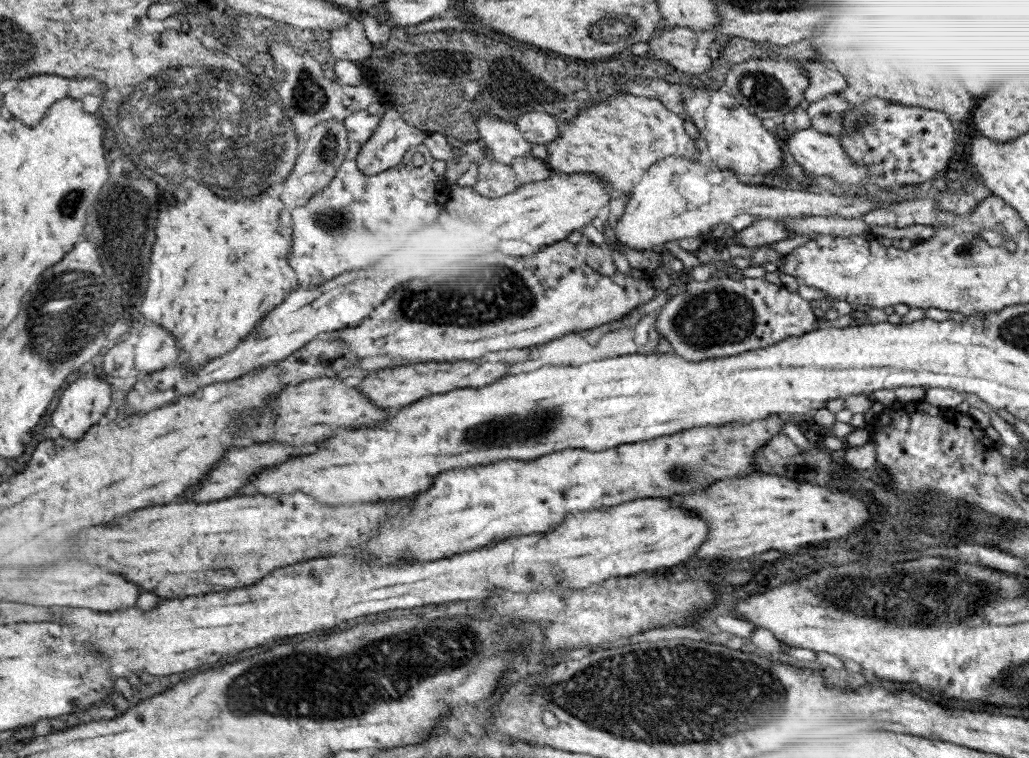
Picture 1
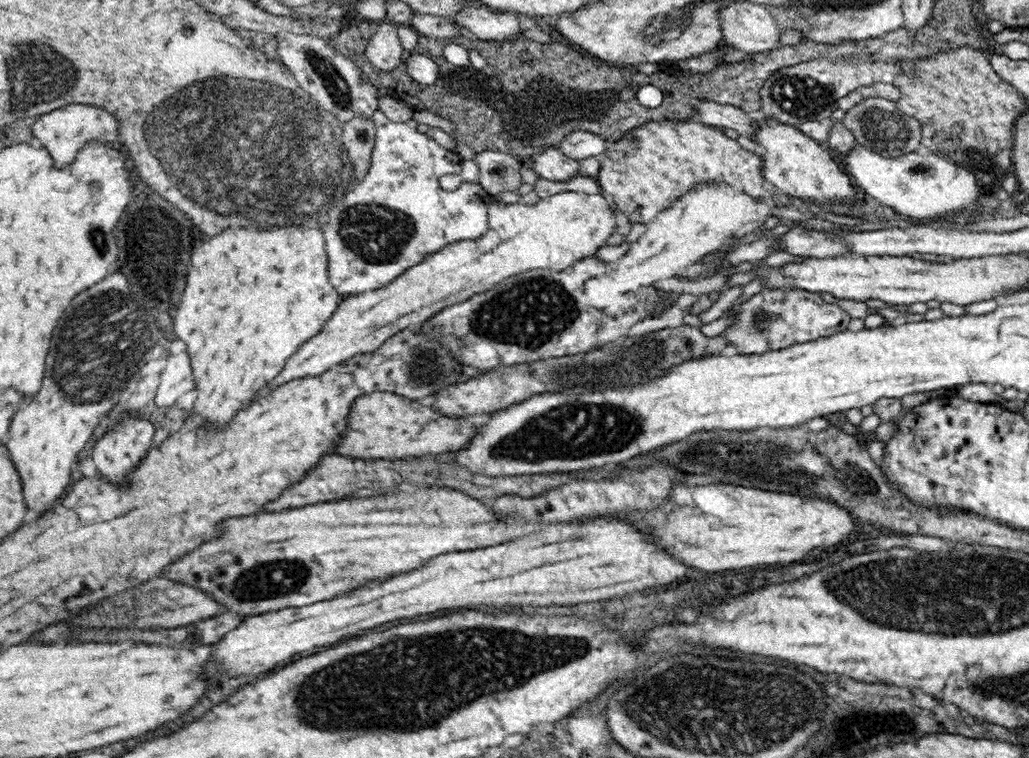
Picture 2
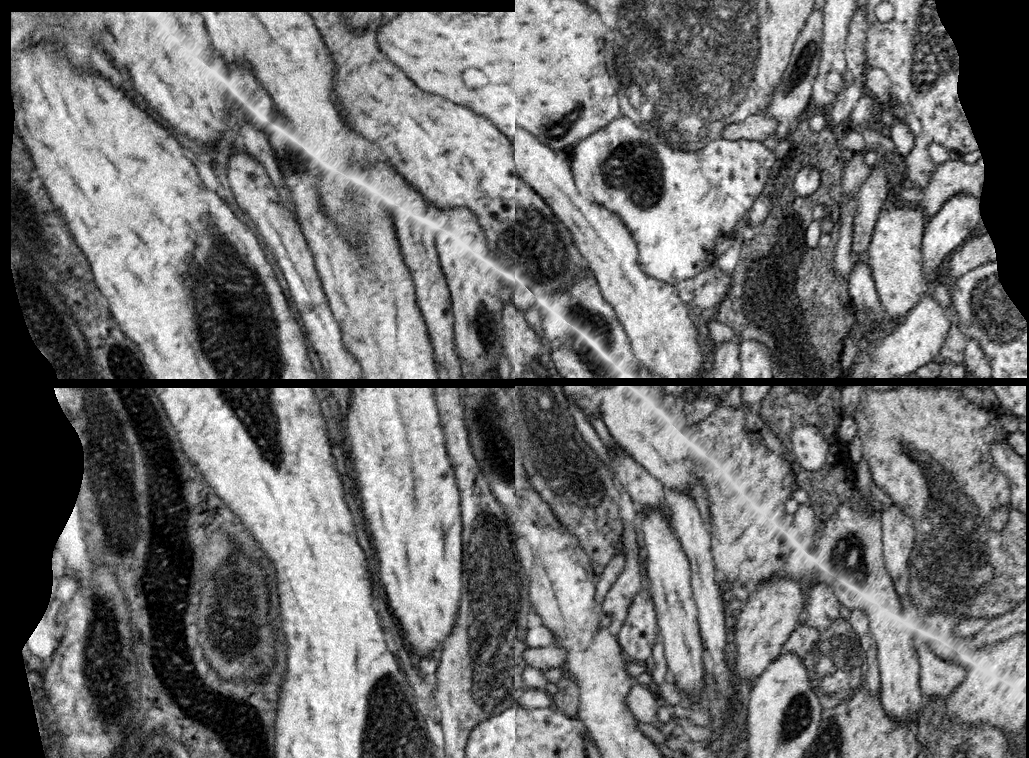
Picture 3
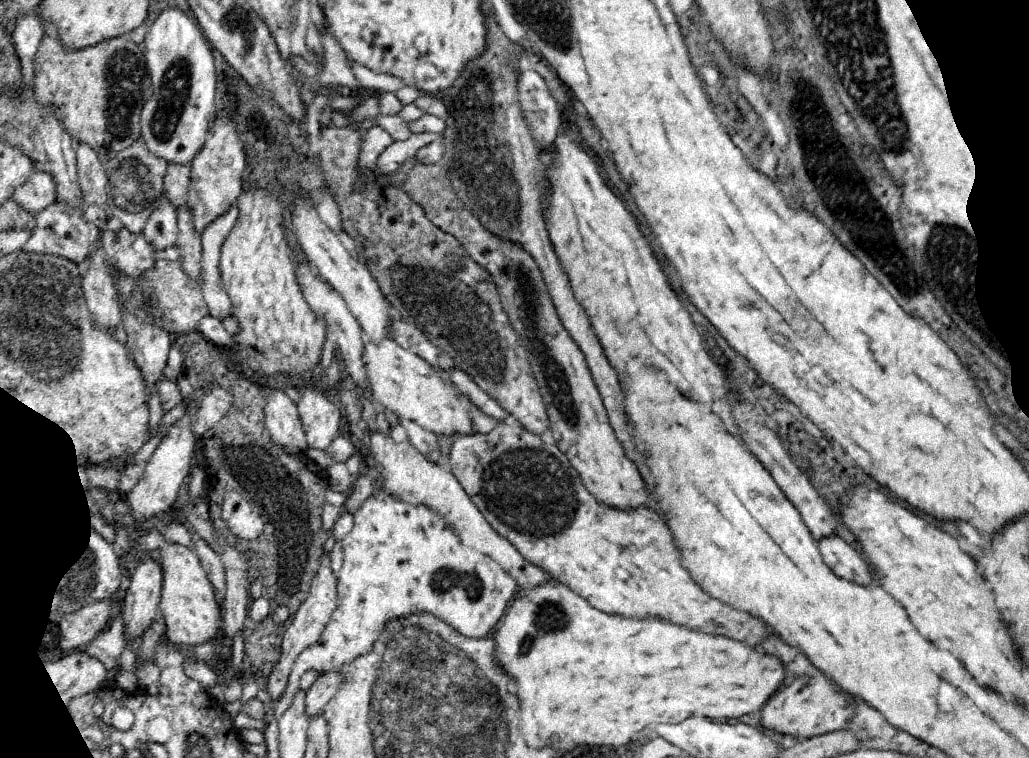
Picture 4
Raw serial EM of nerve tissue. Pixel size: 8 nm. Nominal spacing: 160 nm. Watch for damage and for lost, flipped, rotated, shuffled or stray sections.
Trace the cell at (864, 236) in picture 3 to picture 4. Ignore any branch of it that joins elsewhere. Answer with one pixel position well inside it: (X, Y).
(211, 562)

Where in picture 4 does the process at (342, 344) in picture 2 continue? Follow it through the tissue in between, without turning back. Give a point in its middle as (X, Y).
(404, 473)

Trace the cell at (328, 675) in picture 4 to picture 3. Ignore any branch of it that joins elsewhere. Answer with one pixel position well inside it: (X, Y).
(757, 129)

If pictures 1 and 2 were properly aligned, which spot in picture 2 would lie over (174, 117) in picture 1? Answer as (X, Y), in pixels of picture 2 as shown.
(206, 136)

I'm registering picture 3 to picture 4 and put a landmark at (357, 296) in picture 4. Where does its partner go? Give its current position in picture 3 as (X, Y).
(649, 505)

